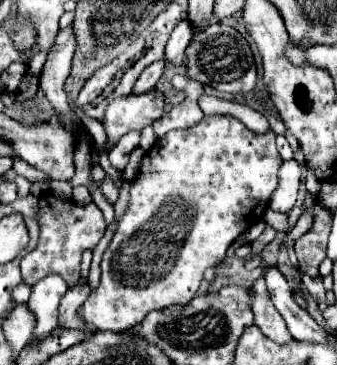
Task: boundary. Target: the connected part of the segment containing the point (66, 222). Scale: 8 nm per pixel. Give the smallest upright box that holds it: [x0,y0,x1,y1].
[21,193,105,287]

